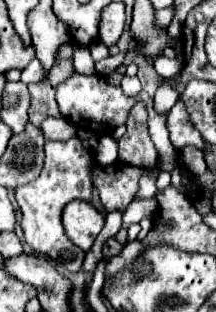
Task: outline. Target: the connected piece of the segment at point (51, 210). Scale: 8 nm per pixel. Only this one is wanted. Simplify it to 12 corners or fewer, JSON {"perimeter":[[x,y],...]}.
{"perimeter":[[46,141],[38,179],[16,189],[24,241],[76,273],[84,255],[62,209],[92,201],[94,155]]}

